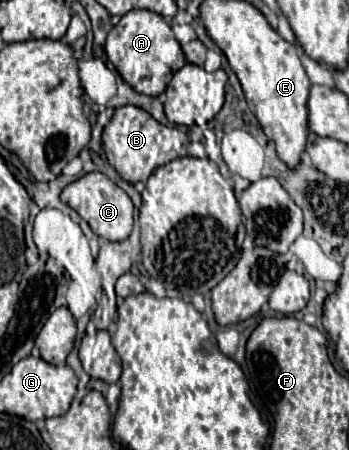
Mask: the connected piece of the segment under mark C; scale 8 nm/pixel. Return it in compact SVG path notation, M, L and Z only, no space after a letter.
M89 172L89 174L81 176L79 180L71 182L61 192L61 200L67 202L91 226L91 230L97 236L101 236L109 242L123 242L123 240L129 238L133 229L133 202L105 174Z

